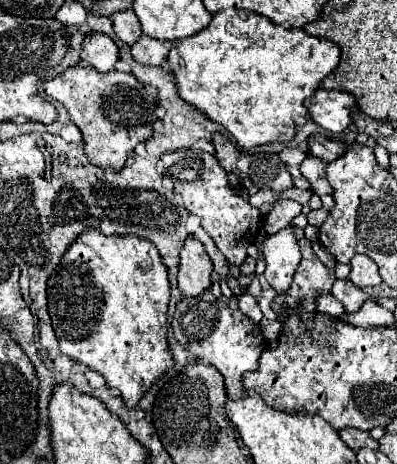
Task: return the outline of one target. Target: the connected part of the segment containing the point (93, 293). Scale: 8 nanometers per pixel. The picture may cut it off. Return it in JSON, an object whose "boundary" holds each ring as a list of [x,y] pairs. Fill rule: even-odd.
{"boundary":[[[94,228],[84,230],[72,246],[68,246],[60,264],[48,278],[48,312],[62,354],[100,372],[110,388],[120,390],[128,408],[138,406],[142,394],[174,366],[166,342],[168,300],[170,282],[156,246],[150,240],[134,238],[134,234],[104,236]]]}

